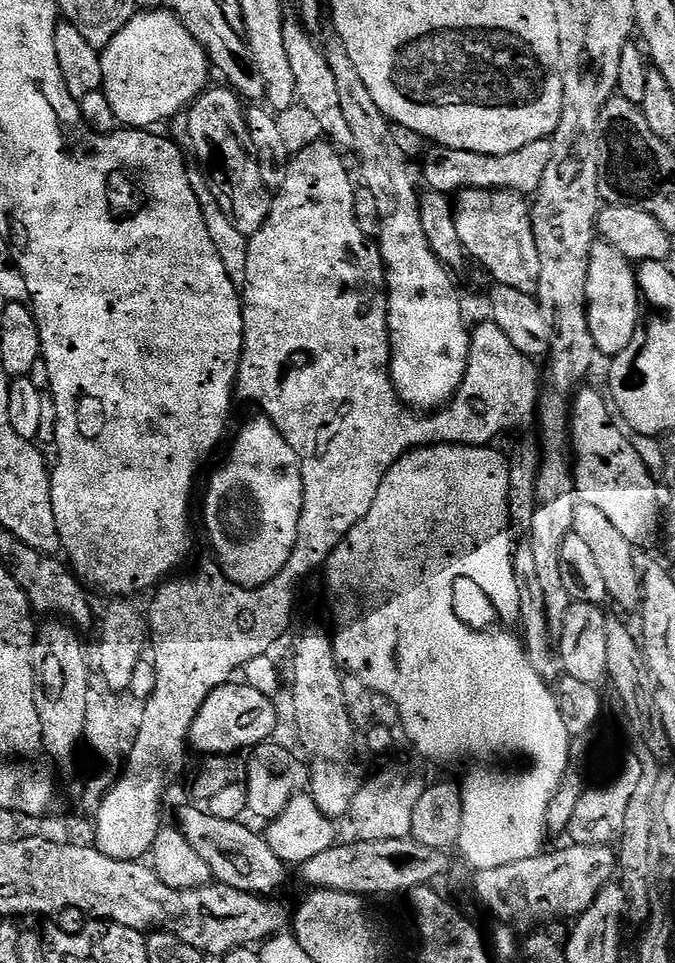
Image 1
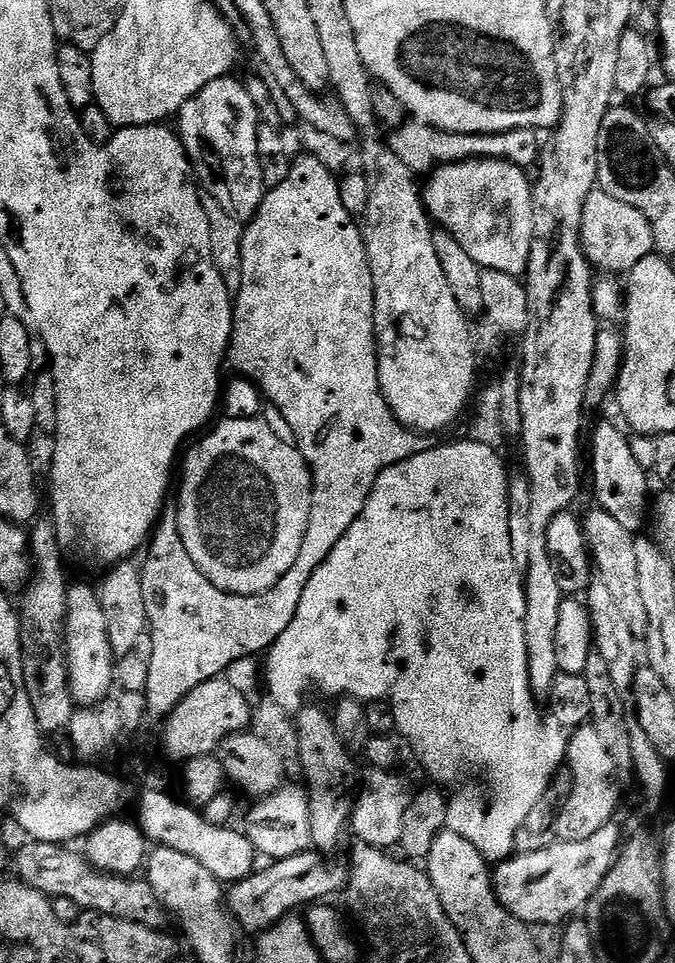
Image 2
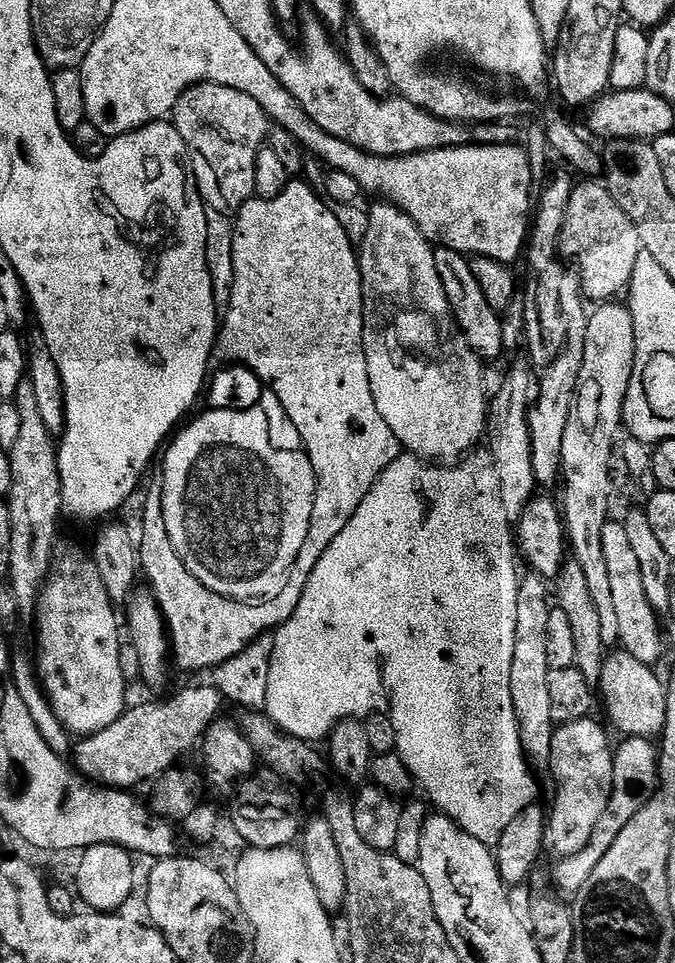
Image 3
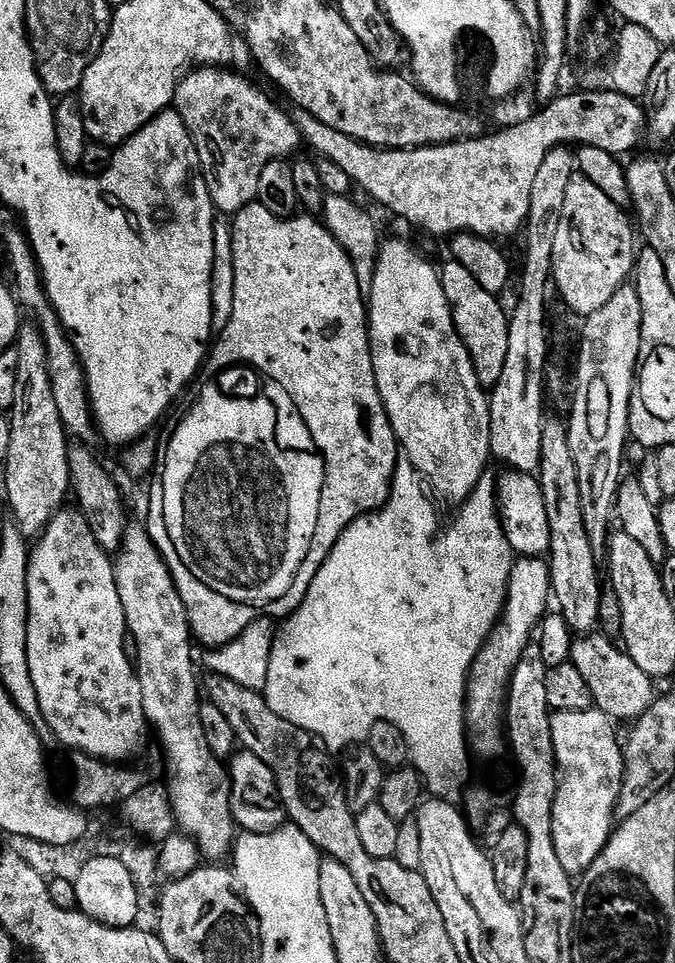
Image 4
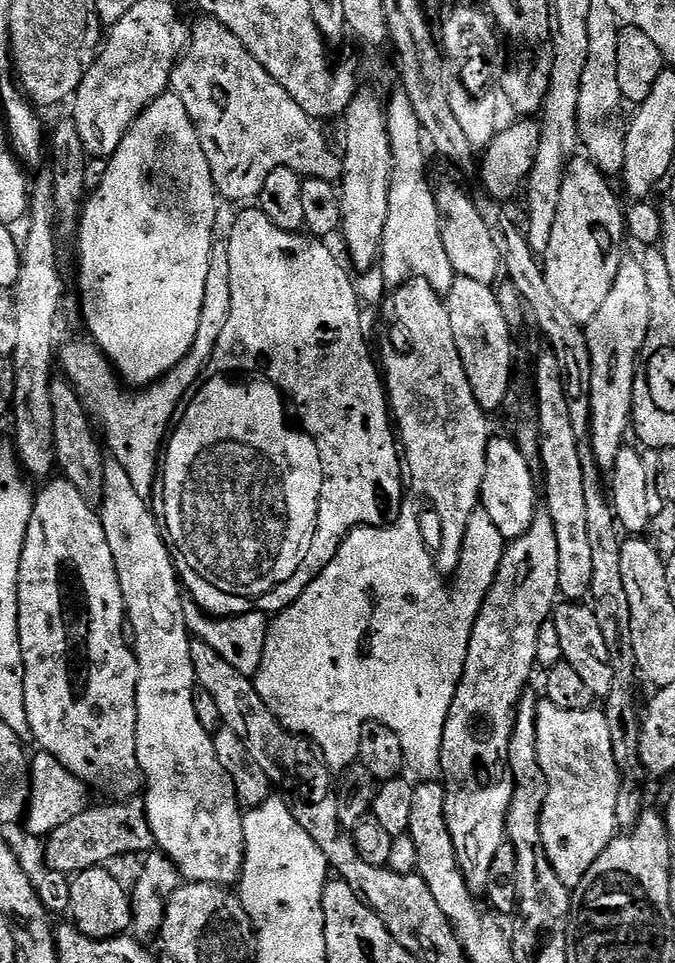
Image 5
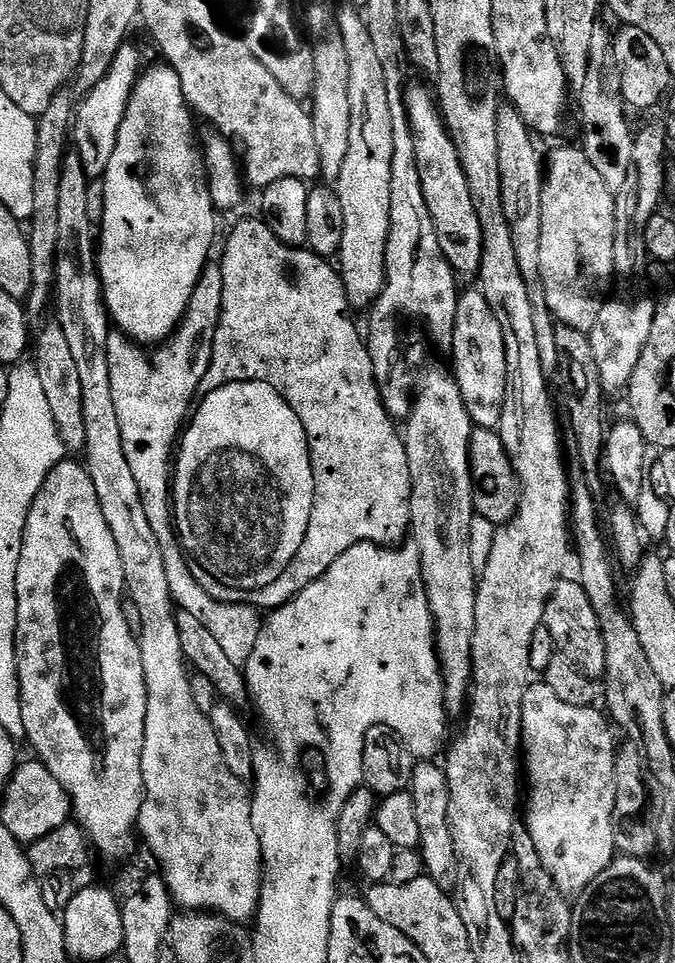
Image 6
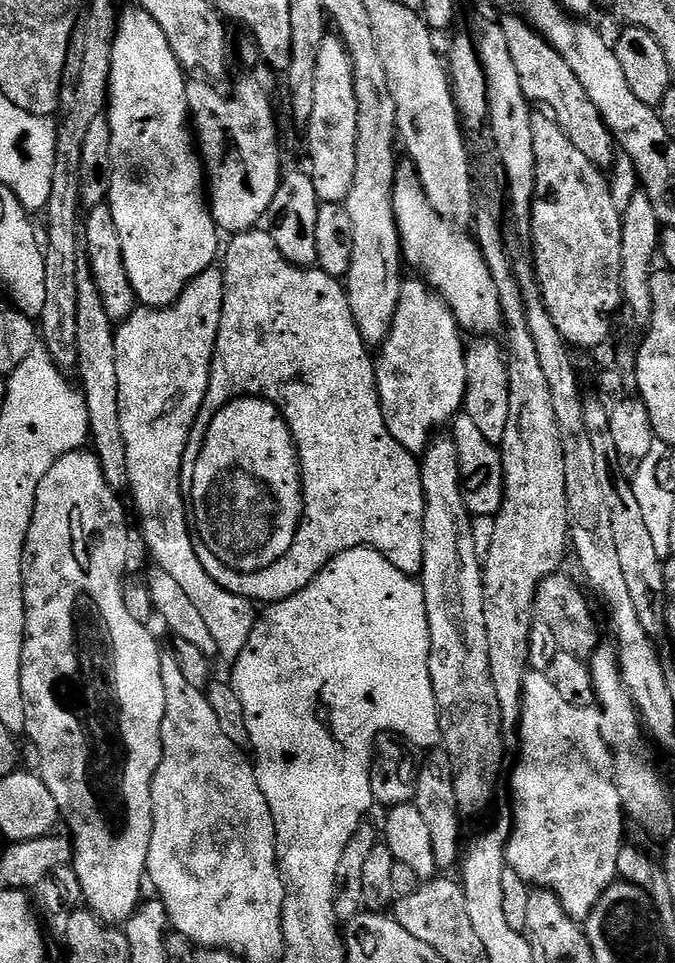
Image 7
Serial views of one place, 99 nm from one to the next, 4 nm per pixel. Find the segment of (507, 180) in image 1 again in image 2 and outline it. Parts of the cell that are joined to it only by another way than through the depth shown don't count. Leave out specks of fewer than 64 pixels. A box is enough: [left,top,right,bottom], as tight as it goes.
[387,122,542,174]

